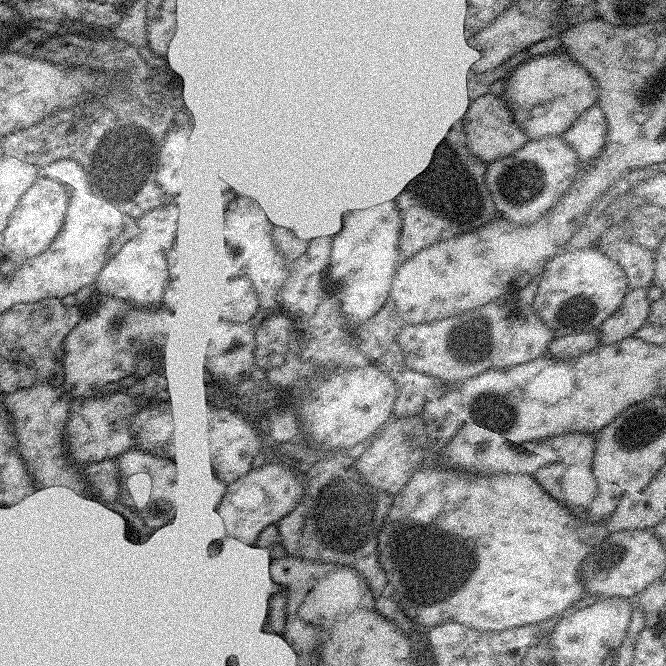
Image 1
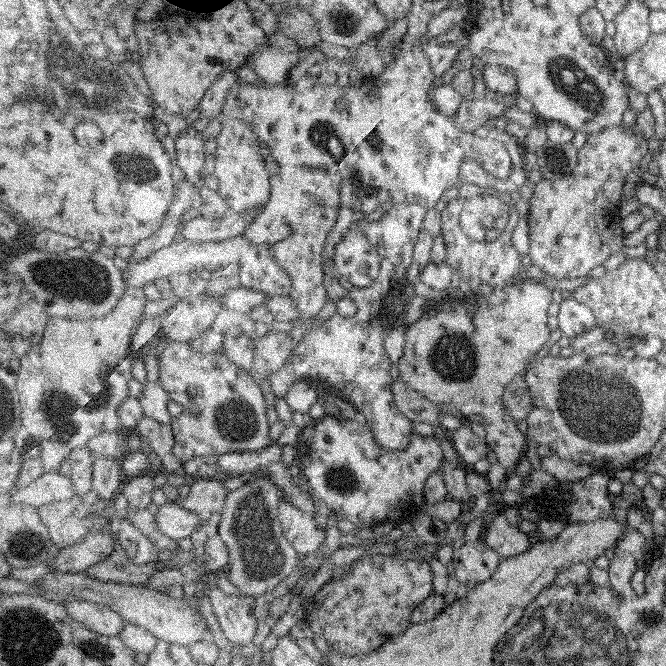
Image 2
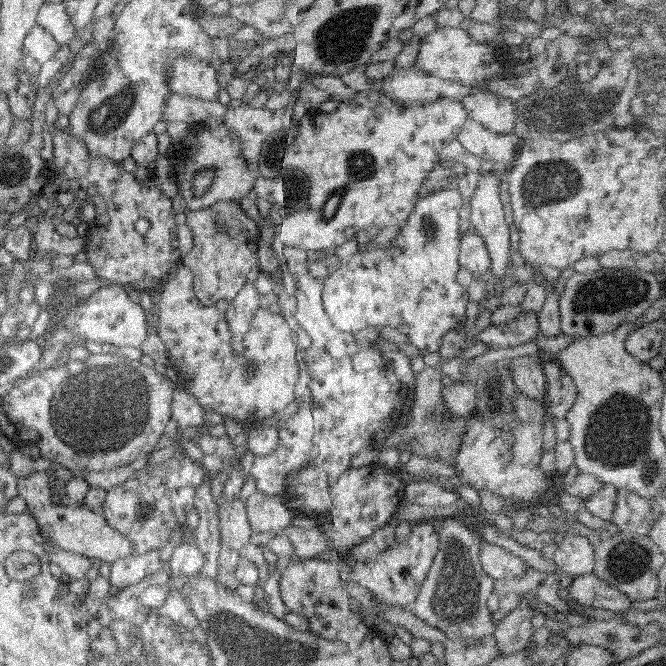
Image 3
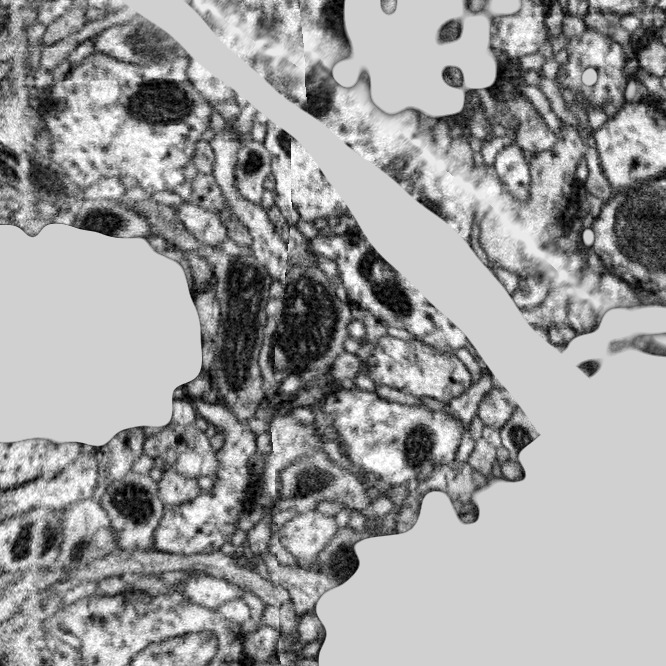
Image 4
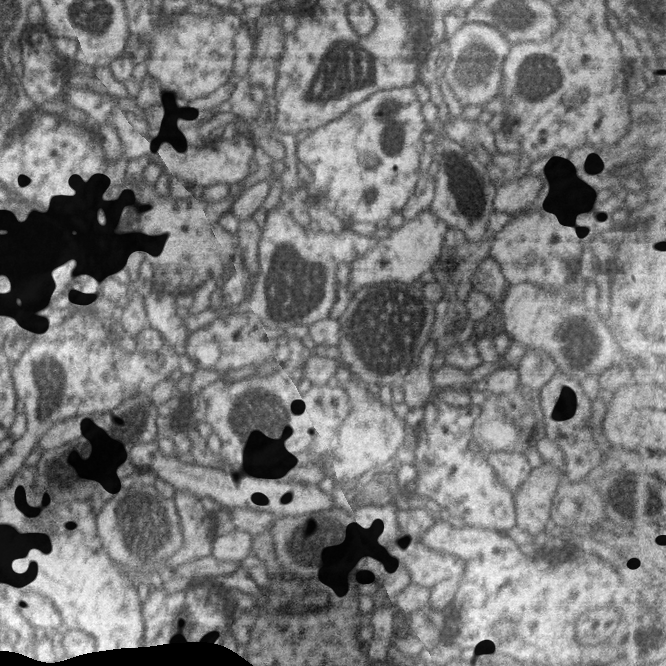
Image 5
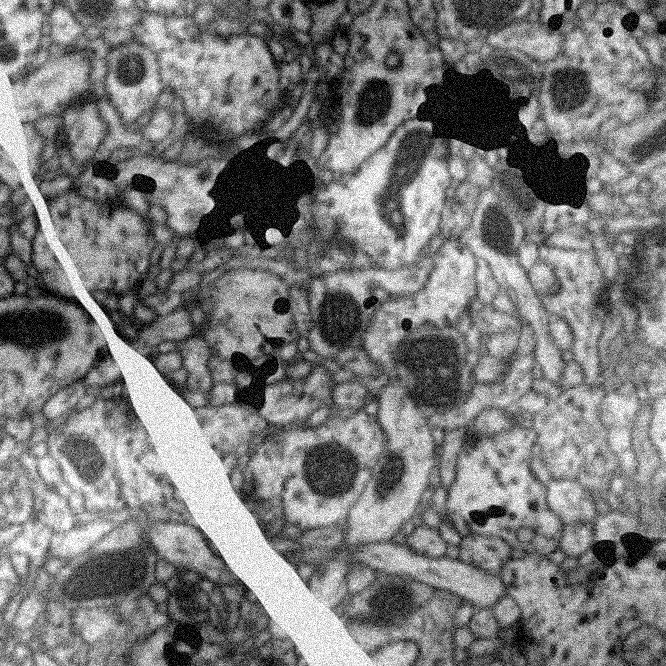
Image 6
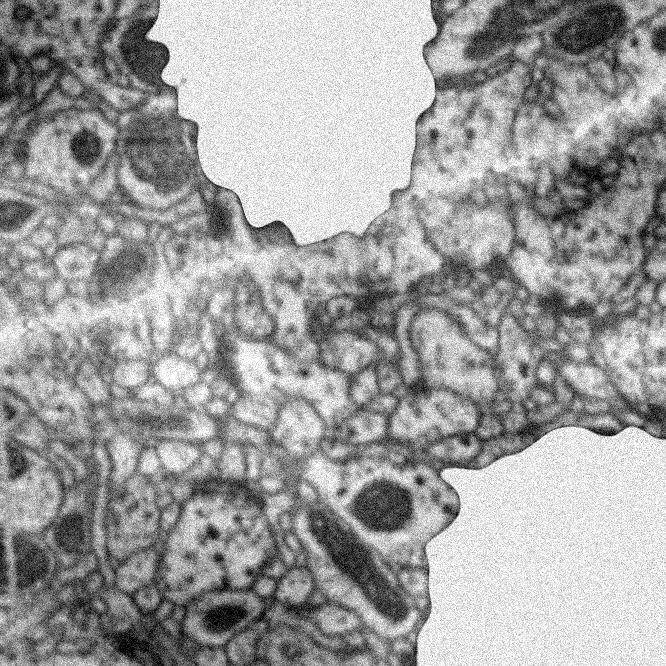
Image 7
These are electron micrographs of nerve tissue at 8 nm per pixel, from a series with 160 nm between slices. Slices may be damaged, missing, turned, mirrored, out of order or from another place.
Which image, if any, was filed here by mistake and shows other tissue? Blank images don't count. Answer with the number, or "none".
1

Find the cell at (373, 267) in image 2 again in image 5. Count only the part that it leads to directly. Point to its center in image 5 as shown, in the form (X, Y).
(363, 168)

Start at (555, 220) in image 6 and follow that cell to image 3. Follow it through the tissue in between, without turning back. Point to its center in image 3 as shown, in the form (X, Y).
(523, 328)

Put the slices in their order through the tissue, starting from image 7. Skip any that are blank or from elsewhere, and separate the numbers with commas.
7, 6, 5, 4, 3, 2

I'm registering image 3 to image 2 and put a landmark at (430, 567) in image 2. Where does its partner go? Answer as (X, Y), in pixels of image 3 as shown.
(279, 573)

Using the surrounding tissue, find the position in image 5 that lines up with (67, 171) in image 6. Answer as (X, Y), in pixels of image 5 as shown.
(29, 89)

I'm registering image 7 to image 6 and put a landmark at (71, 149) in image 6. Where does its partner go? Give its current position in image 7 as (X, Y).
(602, 165)

